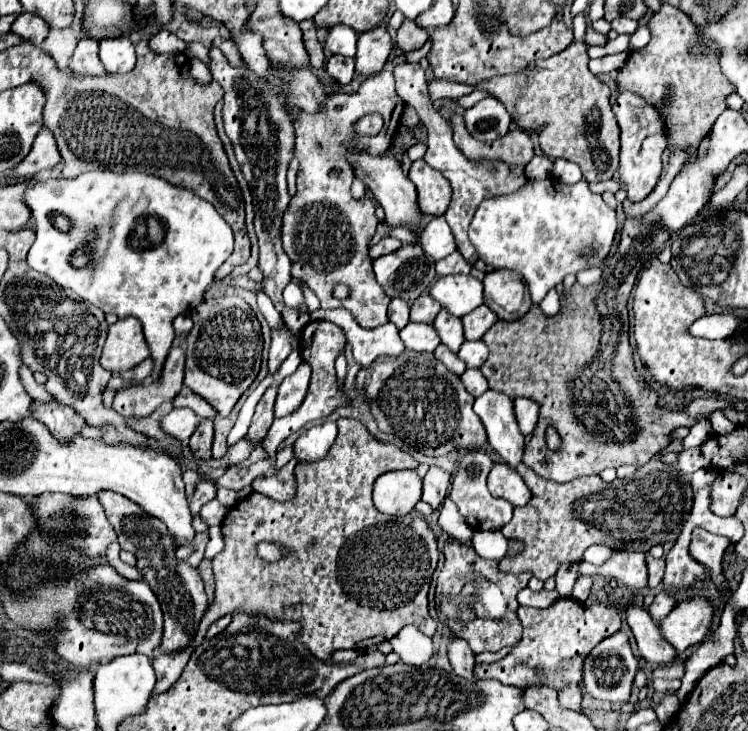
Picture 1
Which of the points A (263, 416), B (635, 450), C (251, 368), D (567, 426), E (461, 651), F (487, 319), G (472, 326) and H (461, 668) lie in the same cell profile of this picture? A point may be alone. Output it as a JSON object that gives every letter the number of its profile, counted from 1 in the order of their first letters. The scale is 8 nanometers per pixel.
{"A":1,"B":2,"C":3,"D":2,"E":4,"F":5,"G":5,"H":4}

